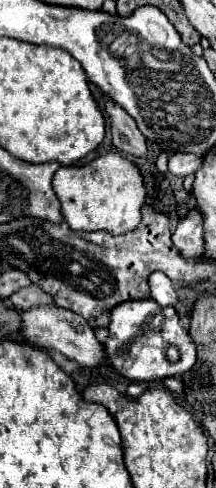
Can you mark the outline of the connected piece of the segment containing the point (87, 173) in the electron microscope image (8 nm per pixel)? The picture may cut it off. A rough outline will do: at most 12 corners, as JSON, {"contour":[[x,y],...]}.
{"contour":[[119,153],[61,167],[53,191],[73,231],[121,235],[145,187]]}

